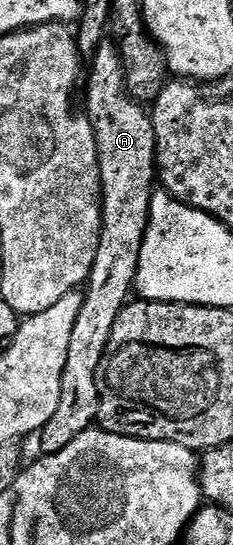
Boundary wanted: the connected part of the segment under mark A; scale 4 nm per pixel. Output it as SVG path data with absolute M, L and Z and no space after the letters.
M107 39L100 43L100 47L96 51L94 57L88 61L88 76L84 81L84 89L86 85L86 109L85 116L89 117L92 123L92 131L96 135L96 147L98 148L98 162L100 163L100 179L102 180L102 234L100 235L100 243L96 247L96 263L92 263L92 271L90 272L90 280L84 289L82 306L80 307L80 315L76 315L76 327L72 327L72 343L68 343L68 363L64 363L64 375L62 376L62 390L60 391L60 407L56 407L56 415L52 415L52 419L40 431L42 437L43 454L55 453L64 447L68 447L68 443L72 443L72 439L76 439L84 430L91 428L99 420L98 412L98 368L100 367L100 359L104 355L104 351L108 347L108 339L112 335L112 327L116 323L116 319L121 315L122 310L128 304L128 298L132 293L132 286L136 275L138 274L138 264L140 263L140 251L144 243L144 235L146 234L146 225L150 222L150 204L152 203L152 195L156 192L156 162L158 159L158 144L156 143L156 135L154 134L154 122L151 114L146 113L141 104L133 101L130 93L126 89L126 72L122 66L122 60L118 54L118 47L113 40Z

